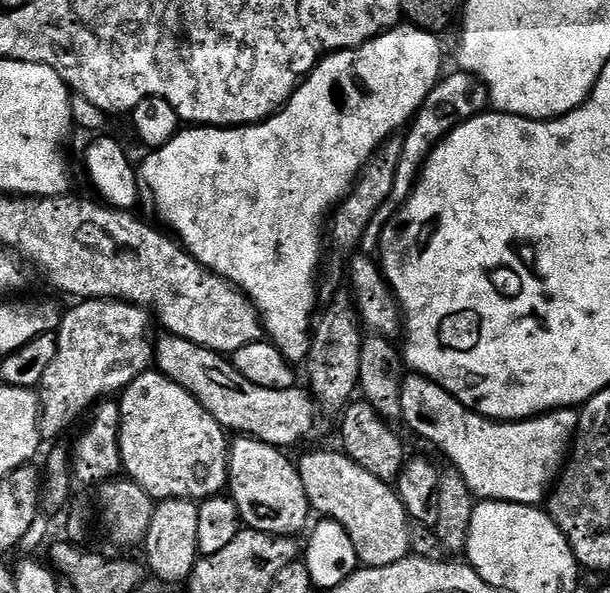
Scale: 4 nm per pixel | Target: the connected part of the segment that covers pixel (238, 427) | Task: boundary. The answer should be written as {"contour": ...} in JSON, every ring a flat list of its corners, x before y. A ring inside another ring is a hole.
{"contour":[[163,334,153,344,153,364,177,386,181,386,224,429,244,437,260,440,280,450,303,440,315,428,317,404,299,386,285,390,269,390,249,382,231,364,226,355,197,346,180,336],[232,428,232,429,231,429]]}

